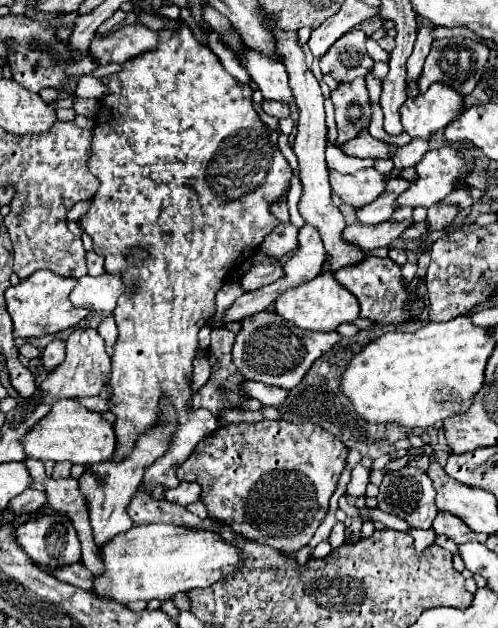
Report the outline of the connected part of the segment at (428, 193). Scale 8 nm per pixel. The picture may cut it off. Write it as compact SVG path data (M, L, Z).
M443 146L437 150L429 150L425 158L417 164L419 178L411 182L409 190L405 190L397 198L397 206L431 206L443 200L455 189L455 184L465 171L463 154L453 154L453 148Z

